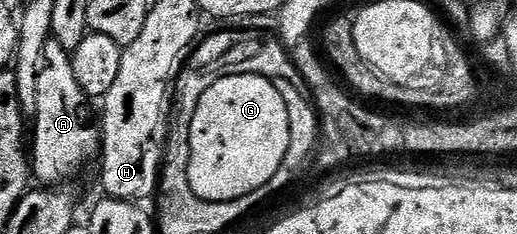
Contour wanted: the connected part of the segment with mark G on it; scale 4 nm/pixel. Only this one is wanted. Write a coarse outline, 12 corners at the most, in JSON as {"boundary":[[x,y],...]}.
{"boundary":[[260,73],[199,100],[189,183],[208,202],[275,176],[290,129]]}

